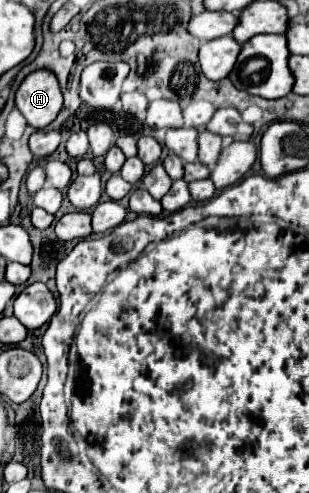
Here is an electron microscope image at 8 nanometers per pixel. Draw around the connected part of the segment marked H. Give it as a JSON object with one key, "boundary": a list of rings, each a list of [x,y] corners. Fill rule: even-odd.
{"boundary":[[[30,72],[16,92],[16,106],[32,128],[46,128],[62,108],[62,92],[54,72]]]}

